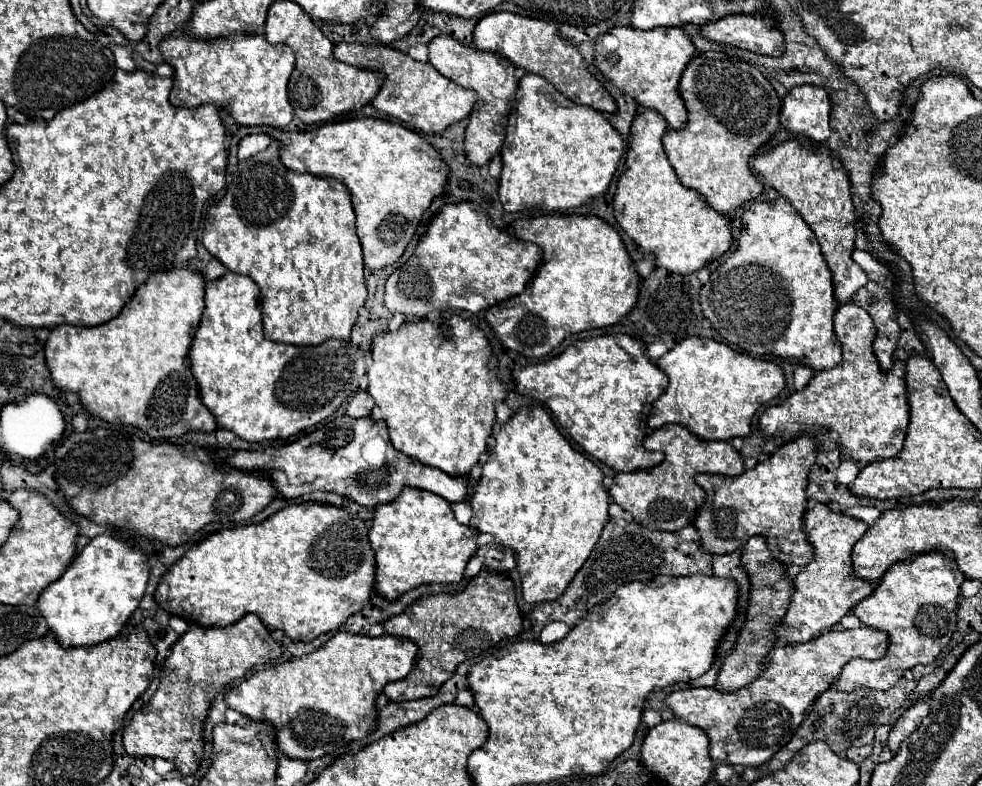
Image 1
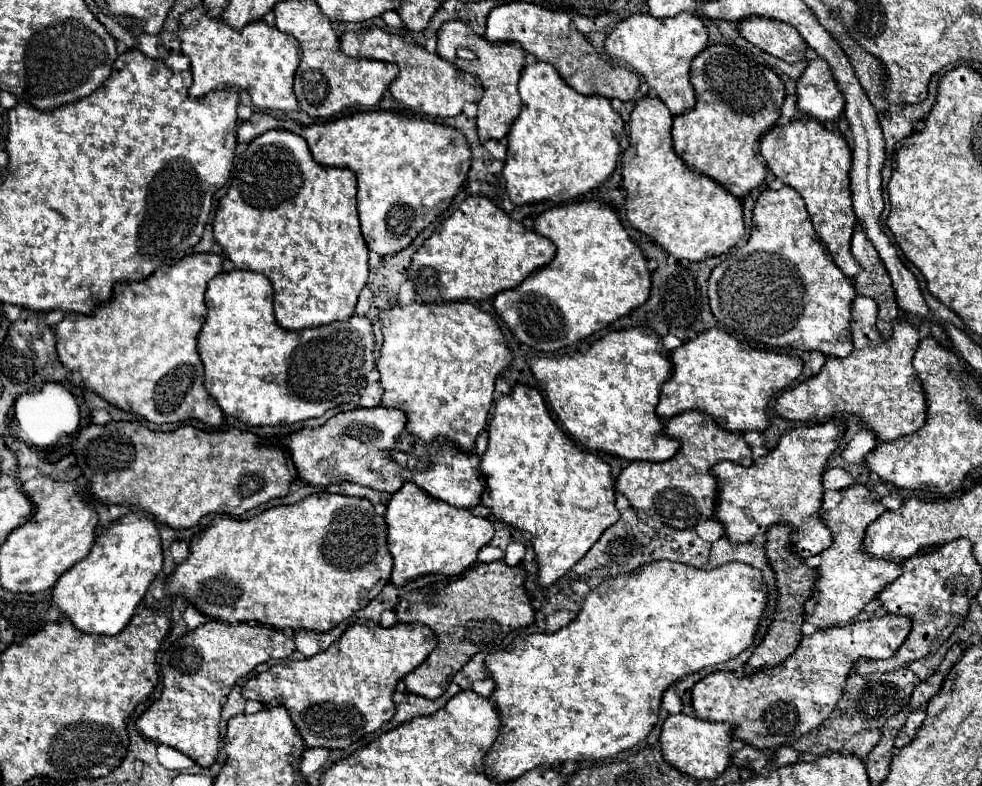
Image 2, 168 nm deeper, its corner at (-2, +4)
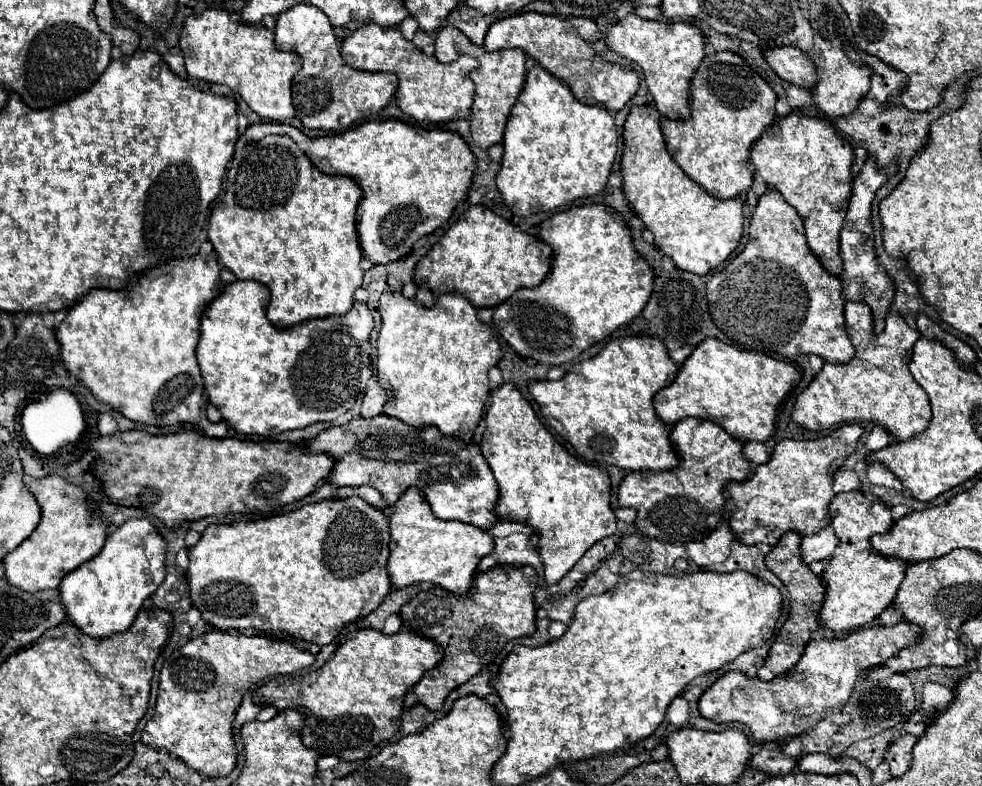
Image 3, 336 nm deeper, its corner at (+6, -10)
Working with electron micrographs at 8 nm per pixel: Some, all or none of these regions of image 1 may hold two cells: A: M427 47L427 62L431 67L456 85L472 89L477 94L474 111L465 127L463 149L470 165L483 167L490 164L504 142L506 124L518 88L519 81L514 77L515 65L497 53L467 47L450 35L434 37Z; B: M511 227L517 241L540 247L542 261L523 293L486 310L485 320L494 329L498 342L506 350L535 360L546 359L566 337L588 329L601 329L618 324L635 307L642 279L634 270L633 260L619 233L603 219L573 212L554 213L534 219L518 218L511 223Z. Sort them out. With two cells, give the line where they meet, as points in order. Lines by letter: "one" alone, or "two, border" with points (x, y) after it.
A: one
B: one

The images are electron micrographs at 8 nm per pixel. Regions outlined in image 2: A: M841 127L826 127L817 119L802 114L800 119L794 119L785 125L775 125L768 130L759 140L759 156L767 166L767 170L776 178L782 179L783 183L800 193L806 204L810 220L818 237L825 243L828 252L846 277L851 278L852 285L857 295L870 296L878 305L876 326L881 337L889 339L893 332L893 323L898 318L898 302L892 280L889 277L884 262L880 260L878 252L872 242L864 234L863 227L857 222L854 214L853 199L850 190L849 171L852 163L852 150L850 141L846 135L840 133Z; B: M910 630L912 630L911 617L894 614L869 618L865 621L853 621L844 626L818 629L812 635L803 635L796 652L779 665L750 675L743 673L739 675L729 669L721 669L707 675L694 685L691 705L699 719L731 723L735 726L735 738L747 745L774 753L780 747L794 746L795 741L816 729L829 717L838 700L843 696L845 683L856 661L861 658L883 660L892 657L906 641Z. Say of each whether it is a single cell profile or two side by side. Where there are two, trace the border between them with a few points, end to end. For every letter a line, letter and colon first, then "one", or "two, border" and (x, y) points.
A: two, border (857, 222), (850, 238), (850, 253), (860, 265), (860, 271), (851, 278)
B: one

